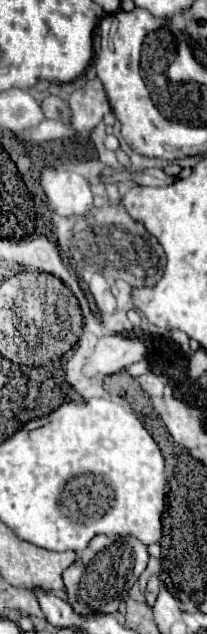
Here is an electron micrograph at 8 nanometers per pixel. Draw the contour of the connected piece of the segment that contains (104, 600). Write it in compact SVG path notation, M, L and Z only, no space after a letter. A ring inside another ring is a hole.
M95 536L63 574L69 604L77 610L77 614L85 616L115 612L131 586L137 582L139 574L147 568L147 560L147 546L135 536Z

